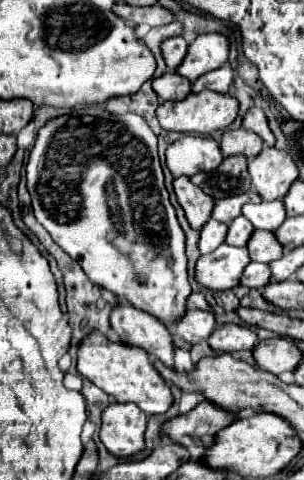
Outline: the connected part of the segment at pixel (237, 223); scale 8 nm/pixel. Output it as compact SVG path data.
M240 215L240 217L236 217L236 219L228 225L228 233L226 233L224 243L234 245L234 247L246 247L252 231L254 231L252 223L248 223L248 221Z

